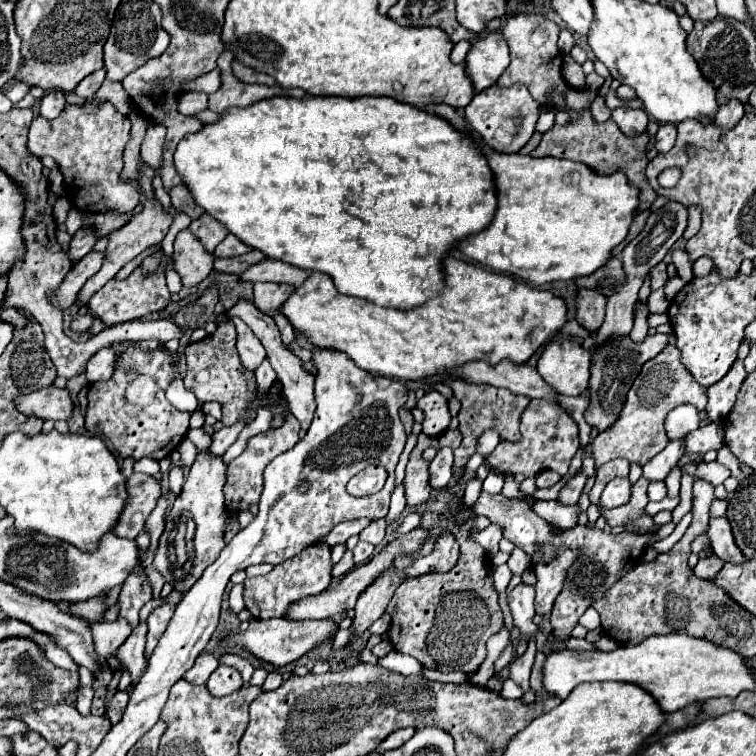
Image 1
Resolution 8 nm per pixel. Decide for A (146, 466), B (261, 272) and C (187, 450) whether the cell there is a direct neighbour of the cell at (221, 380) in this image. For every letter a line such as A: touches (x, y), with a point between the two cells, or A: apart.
A: apart
B: apart
C: apart

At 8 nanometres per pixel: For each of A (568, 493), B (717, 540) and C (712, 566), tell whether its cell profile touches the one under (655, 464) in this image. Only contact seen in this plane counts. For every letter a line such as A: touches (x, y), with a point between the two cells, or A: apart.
A: apart
B: apart
C: apart

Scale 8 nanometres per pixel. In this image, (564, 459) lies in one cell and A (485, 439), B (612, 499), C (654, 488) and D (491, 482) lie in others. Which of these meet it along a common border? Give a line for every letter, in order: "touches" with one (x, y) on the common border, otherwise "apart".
A: touches (493, 449)
B: apart
C: apart
D: touches (497, 470)

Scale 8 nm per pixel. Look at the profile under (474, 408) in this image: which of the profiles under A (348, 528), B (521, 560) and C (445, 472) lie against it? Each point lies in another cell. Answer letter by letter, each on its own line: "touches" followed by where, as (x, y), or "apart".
A: apart
B: apart
C: touches (453, 461)

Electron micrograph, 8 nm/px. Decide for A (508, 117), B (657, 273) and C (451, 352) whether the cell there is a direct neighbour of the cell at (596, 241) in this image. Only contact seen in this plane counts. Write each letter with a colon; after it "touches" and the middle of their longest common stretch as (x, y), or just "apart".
A: touches (497, 151)
B: apart
C: touches (505, 273)

